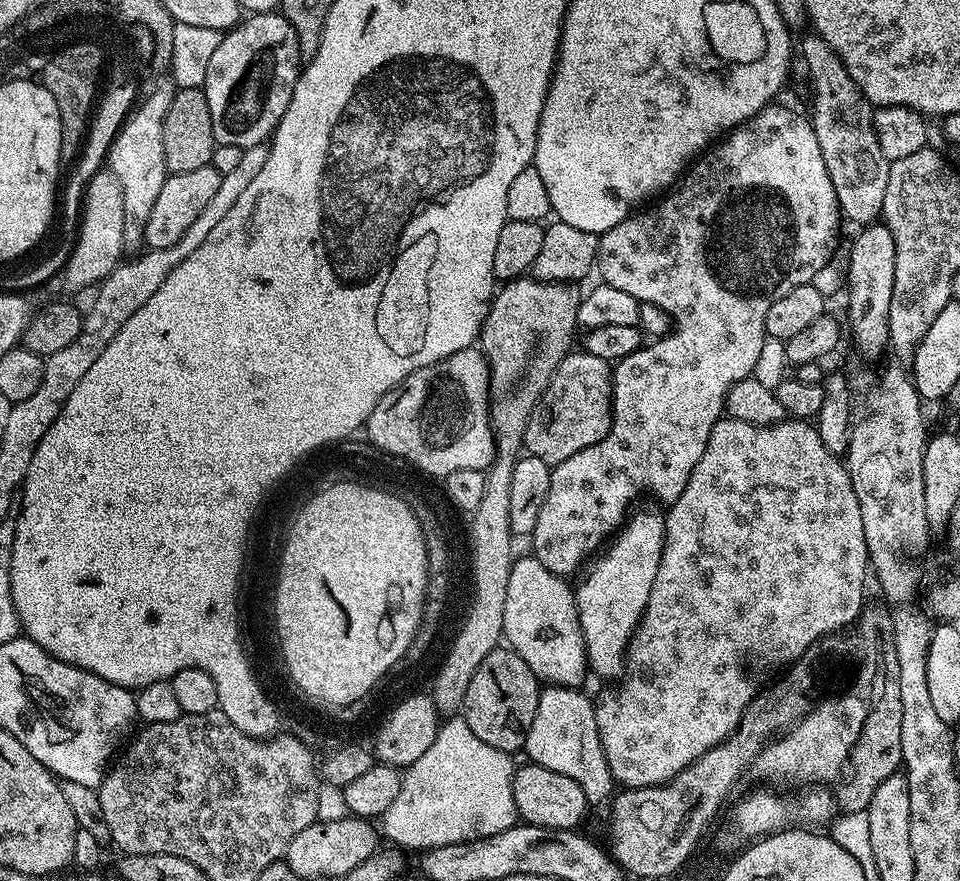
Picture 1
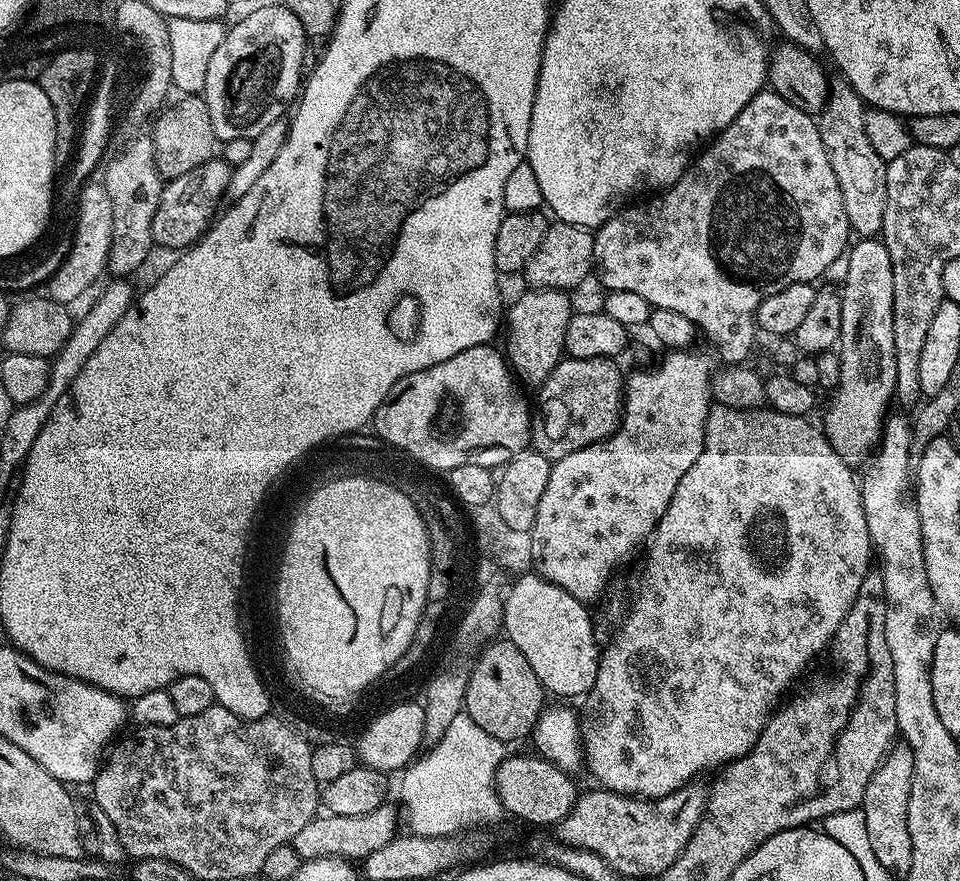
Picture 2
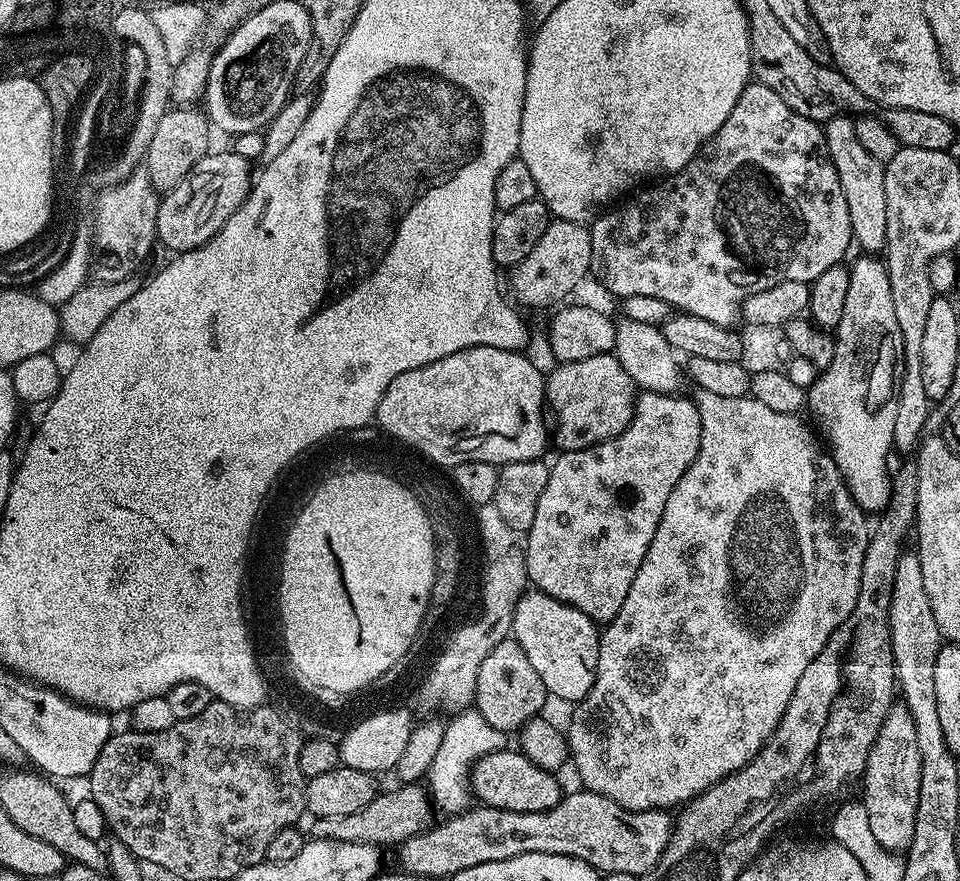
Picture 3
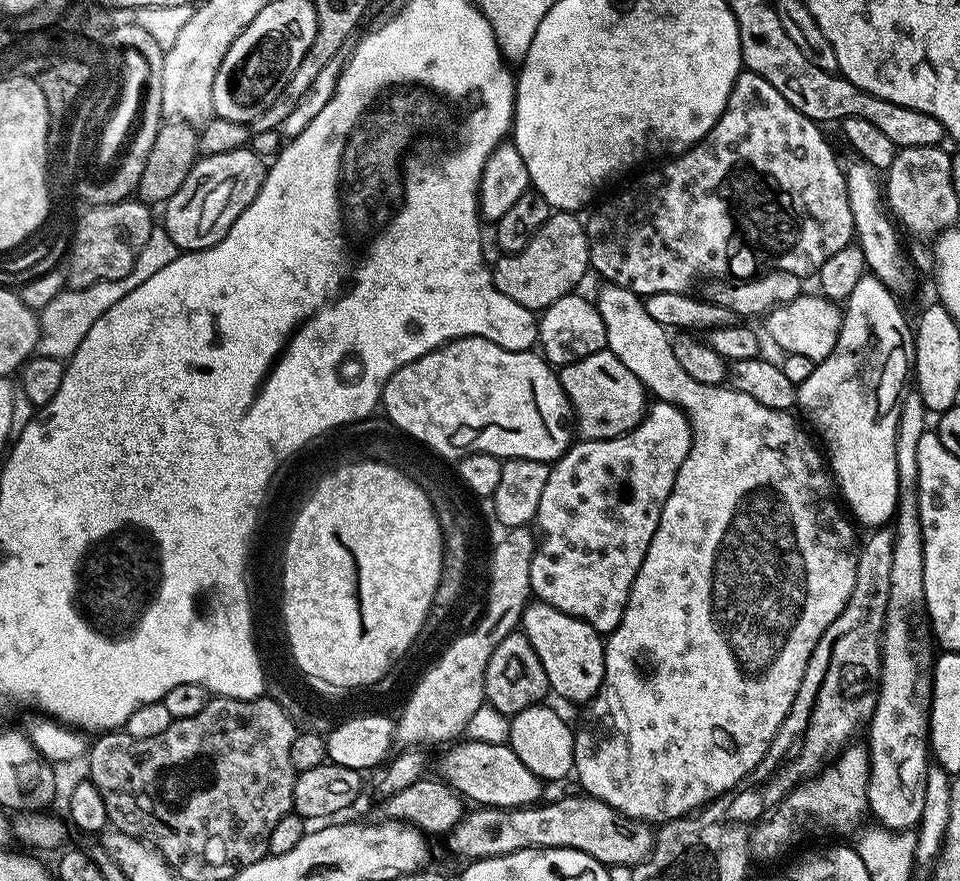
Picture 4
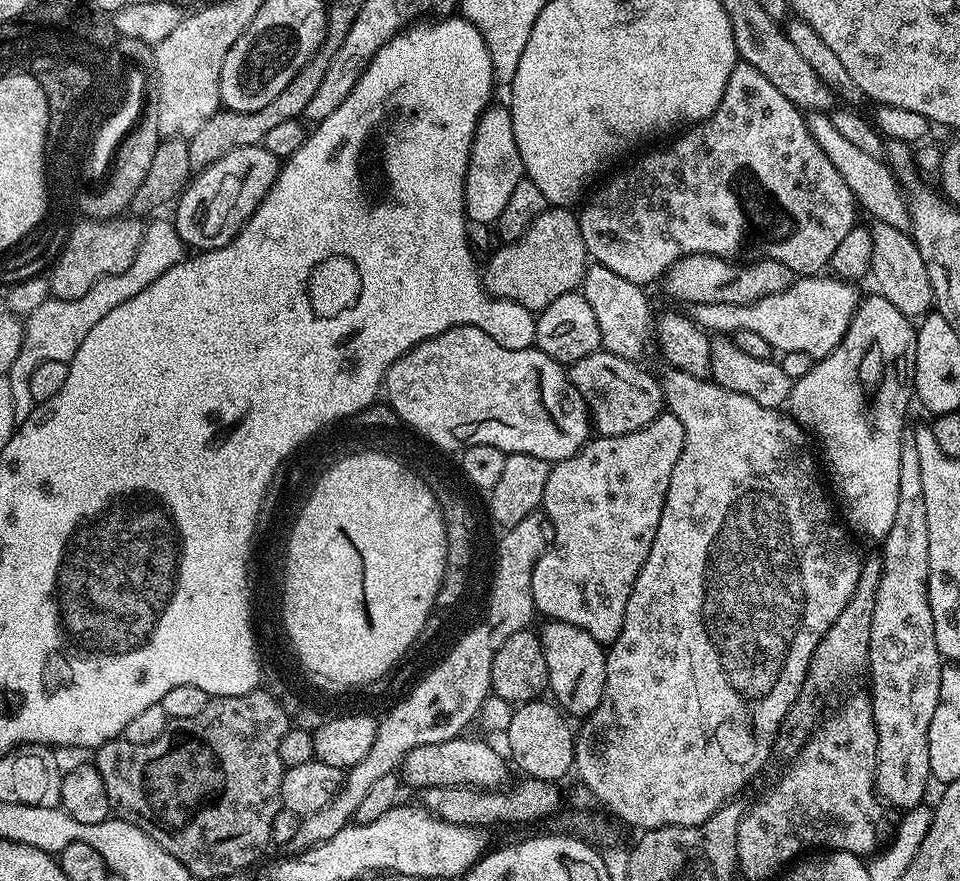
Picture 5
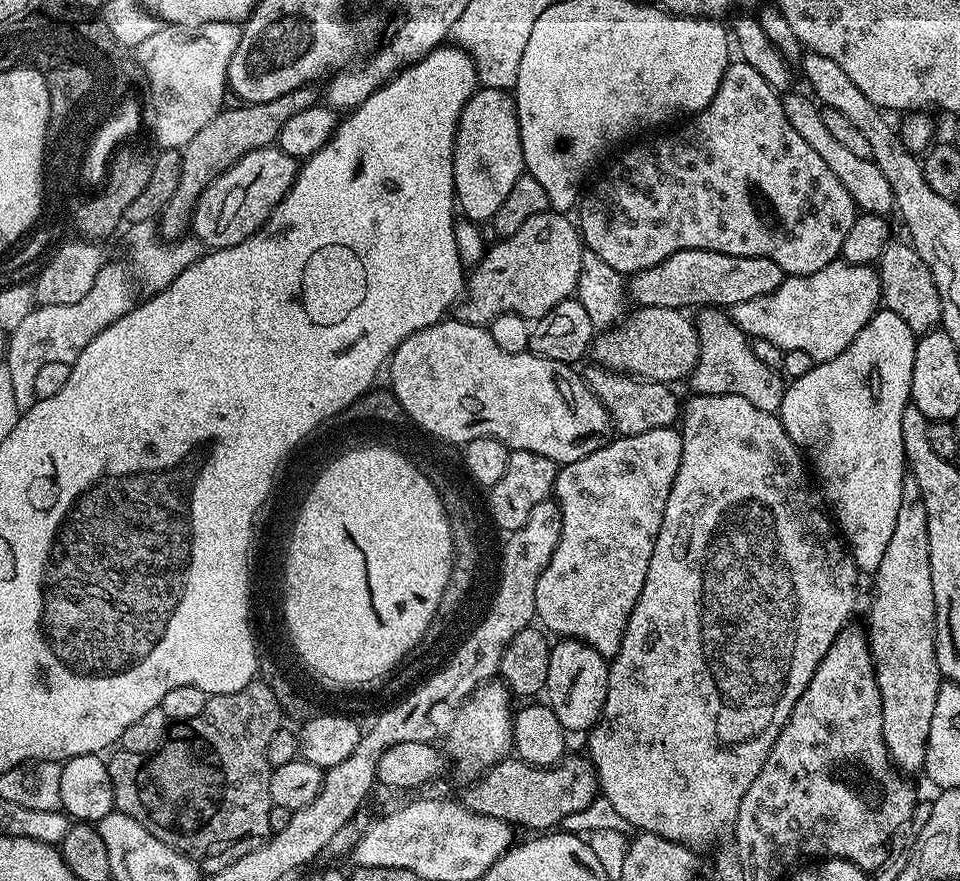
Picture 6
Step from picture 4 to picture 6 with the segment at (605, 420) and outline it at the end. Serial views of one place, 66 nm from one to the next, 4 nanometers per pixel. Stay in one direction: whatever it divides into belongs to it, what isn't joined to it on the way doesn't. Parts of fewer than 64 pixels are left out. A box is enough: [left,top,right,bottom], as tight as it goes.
[582,366,682,436]

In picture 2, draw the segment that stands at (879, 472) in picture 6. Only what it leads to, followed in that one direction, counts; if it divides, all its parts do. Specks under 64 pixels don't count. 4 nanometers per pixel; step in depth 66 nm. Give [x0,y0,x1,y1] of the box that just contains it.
[822,238,896,466]

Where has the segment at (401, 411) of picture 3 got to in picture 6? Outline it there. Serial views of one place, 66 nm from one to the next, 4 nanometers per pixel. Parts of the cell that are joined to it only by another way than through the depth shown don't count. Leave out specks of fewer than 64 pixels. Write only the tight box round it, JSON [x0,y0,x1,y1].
[386,318,614,466]

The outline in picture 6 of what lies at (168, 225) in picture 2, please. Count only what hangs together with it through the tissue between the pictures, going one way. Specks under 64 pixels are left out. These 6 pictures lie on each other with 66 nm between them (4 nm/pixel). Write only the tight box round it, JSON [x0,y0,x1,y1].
[190,146,297,250]

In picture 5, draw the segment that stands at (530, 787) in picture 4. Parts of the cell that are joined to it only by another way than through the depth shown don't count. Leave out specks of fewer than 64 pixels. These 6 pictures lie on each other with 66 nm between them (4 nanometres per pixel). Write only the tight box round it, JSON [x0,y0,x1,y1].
[398,734,510,790]

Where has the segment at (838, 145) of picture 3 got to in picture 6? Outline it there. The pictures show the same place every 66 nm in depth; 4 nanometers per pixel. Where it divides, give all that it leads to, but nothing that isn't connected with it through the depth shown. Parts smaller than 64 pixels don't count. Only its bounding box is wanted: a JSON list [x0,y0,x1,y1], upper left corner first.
[878,242,942,334]

